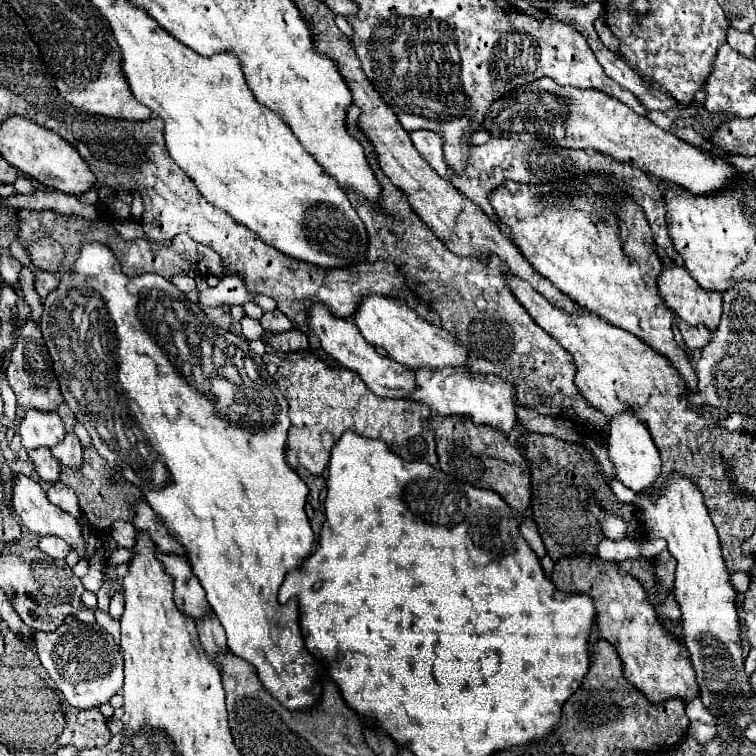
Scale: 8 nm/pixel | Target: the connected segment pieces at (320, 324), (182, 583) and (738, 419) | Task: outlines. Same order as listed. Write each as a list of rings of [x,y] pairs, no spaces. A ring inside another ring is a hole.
[[[313,304],[307,314],[307,328],[311,334],[315,334],[321,340],[321,348],[333,356],[337,362],[341,362],[345,368],[357,372],[363,382],[377,394],[377,396],[389,396],[389,398],[407,398],[411,390],[415,388],[415,376],[413,370],[407,366],[401,366],[399,362],[379,356],[375,348],[361,336],[361,332],[355,328],[353,322],[347,318],[335,316],[325,304]]]
[[[161,554],[159,558],[163,560],[165,568],[169,574],[173,574],[175,578],[175,604],[181,612],[185,612],[187,616],[195,616],[195,618],[207,618],[213,610],[207,602],[207,594],[201,586],[201,582],[197,580],[197,576],[193,574],[189,562],[181,556],[169,556],[169,554]]]
[[[732,413],[727,418],[720,421],[720,424],[728,431],[735,431],[743,429],[743,424],[746,418],[743,414]]]

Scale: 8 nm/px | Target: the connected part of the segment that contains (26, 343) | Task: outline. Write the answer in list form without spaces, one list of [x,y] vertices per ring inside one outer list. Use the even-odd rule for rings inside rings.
[[[23,298],[17,300],[17,308],[19,308],[19,316],[25,320],[25,324],[19,328],[17,334],[17,342],[13,346],[13,350],[9,352],[9,364],[5,368],[9,386],[13,388],[15,396],[17,396],[17,418],[23,418],[27,410],[35,408],[41,412],[55,412],[59,408],[59,404],[63,402],[55,372],[53,372],[53,360],[47,352],[45,340],[41,336],[39,326],[31,320],[31,308],[27,306],[27,302]]]

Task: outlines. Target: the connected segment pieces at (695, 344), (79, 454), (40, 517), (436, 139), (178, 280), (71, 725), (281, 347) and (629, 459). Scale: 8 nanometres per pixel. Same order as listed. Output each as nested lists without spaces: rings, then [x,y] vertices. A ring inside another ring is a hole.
[[[679,320],[679,330],[681,330],[683,340],[685,340],[685,344],[687,344],[687,350],[685,350],[685,352],[687,352],[689,356],[693,354],[693,350],[707,346],[709,340],[711,340],[711,330],[709,330],[705,324],[689,326],[687,322]]]
[[[65,434],[65,440],[57,446],[51,448],[53,456],[63,464],[63,466],[81,466],[81,460],[83,460],[83,448],[79,444],[79,438],[77,434]]]
[[[13,474],[13,494],[11,494],[11,506],[17,512],[17,516],[21,518],[21,522],[25,524],[25,528],[37,536],[45,536],[45,534],[53,534],[59,536],[63,540],[67,540],[71,544],[71,548],[75,548],[79,552],[79,556],[85,556],[85,540],[81,536],[81,528],[79,522],[65,514],[61,508],[57,508],[55,504],[49,502],[47,492],[39,486],[39,482],[35,482],[33,478],[25,476],[25,474]]]
[[[415,130],[415,132],[411,132],[411,138],[413,138],[415,148],[431,164],[431,168],[435,168],[441,176],[447,176],[441,134],[431,132],[431,130]]]
[[[177,274],[177,276],[173,276],[173,280],[171,280],[181,292],[191,292],[191,290],[195,290],[195,280],[191,278],[191,276],[187,276],[187,274]]]
[[[61,704],[61,736],[57,736],[57,750],[71,744],[79,750],[83,748],[101,748],[109,742],[111,732],[107,730],[107,720],[99,708],[79,710],[71,704]]]
[[[287,330],[281,334],[275,334],[271,338],[271,348],[279,354],[287,354],[287,352],[295,352],[295,350],[307,350],[309,342],[307,342],[307,334],[301,330]]]
[[[621,412],[609,420],[607,444],[609,444],[609,458],[615,464],[615,476],[633,492],[641,492],[641,490],[649,488],[661,474],[659,450],[653,444],[649,428],[645,426],[645,422],[641,422],[635,416],[635,412]]]

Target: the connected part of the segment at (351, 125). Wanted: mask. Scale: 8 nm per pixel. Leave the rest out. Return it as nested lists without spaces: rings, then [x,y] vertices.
[[[351,106],[349,108],[349,112],[347,112],[347,128],[349,128],[349,132],[351,132],[351,136],[355,136],[361,144],[363,144],[363,148],[365,148],[365,154],[367,154],[367,160],[369,160],[369,164],[371,164],[371,168],[375,170],[375,172],[381,172],[379,170],[379,164],[377,164],[377,154],[375,154],[375,148],[373,148],[373,144],[371,144],[371,140],[365,136],[365,132],[359,128],[359,118],[361,118],[361,108],[359,106]]]

